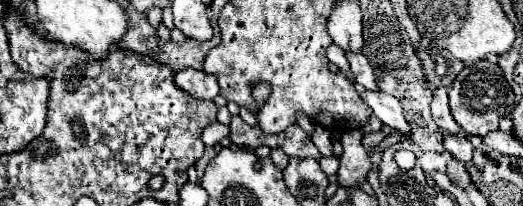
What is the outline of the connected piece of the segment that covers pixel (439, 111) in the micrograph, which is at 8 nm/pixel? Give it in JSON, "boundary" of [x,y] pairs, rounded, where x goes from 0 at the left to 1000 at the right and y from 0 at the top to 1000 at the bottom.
{"boundary":[[[839,422],[828,442],[828,490],[824,490],[824,558],[828,587],[855,646],[881,646],[885,626],[878,617],[878,597],[870,597],[862,539],[859,539],[859,500],[855,500],[855,422]]]}

